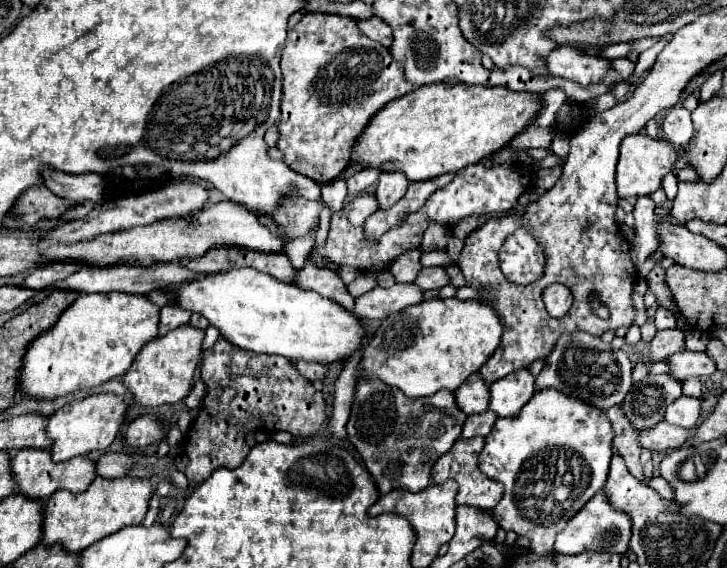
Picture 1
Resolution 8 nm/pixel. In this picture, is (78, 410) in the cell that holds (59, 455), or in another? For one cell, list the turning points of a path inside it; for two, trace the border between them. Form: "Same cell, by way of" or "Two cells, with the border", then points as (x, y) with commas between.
Same cell, by way of (61, 425)

